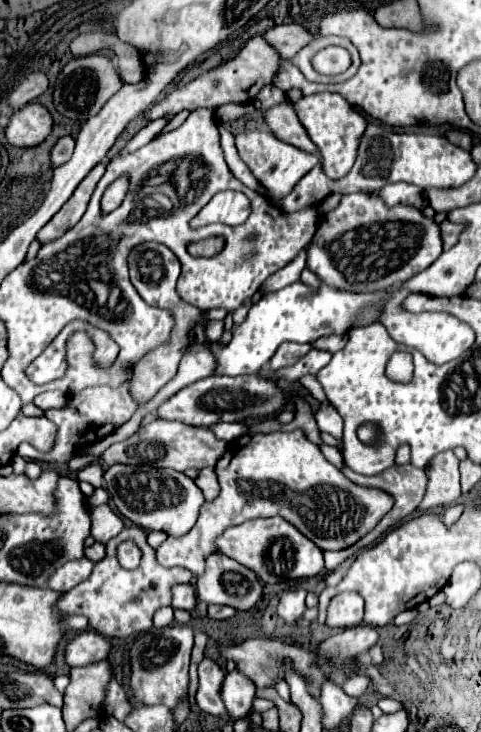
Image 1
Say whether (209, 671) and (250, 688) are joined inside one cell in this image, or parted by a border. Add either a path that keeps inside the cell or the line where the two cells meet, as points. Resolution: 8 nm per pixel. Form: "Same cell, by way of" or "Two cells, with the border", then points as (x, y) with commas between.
Two cells, with the border (227, 673), (221, 690), (221, 696), (224, 700), (227, 709), (227, 716)

